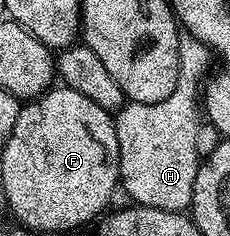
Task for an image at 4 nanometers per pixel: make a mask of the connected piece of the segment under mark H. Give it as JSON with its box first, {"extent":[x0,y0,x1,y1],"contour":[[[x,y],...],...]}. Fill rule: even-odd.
{"extent":[114,34,213,213],"contour":[[[186,34],[180,35],[179,77],[173,94],[169,94],[165,102],[153,102],[146,106],[124,106],[114,117],[119,147],[119,184],[122,191],[124,188],[135,199],[132,201],[136,205],[181,213],[186,213],[190,209],[193,182],[197,178],[197,170],[201,163],[201,151],[199,152],[201,85],[208,73],[212,71],[211,60],[213,61],[213,53],[210,48],[206,48],[197,38]]]}

